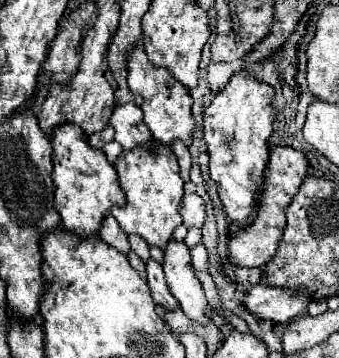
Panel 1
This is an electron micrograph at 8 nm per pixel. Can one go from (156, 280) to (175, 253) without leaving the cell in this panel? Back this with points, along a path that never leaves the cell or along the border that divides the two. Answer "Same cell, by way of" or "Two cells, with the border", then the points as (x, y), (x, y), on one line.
Two cells, with the border (163, 265), (166, 282), (168, 283), (168, 288), (170, 289), (170, 292), (174, 295), (174, 298), (176, 298), (176, 300), (178, 301), (180, 309)

